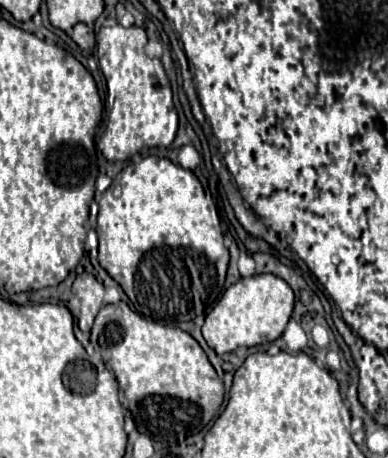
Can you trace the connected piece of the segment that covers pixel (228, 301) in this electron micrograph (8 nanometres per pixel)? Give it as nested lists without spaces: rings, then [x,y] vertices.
[[[253,274],[249,278],[239,278],[231,288],[225,290],[215,308],[205,316],[203,338],[217,352],[233,352],[237,346],[257,346],[281,338],[293,312],[293,290],[291,286],[275,274]]]

